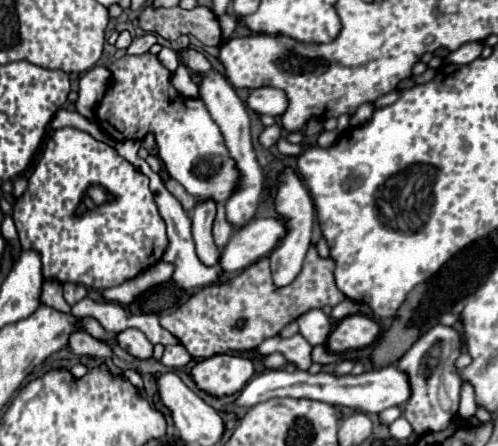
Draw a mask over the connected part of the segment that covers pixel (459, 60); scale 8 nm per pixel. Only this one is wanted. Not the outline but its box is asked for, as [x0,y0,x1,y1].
[446,42,482,64]

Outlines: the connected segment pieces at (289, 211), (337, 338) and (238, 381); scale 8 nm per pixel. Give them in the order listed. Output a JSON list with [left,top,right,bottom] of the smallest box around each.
[[270,168,314,288],[326,314,380,352],[192,354,254,396]]

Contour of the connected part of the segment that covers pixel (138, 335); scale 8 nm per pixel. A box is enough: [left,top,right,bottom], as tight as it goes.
[118,328,154,360]

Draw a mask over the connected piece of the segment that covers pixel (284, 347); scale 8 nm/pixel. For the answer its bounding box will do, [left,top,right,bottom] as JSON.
[256,334,312,370]

